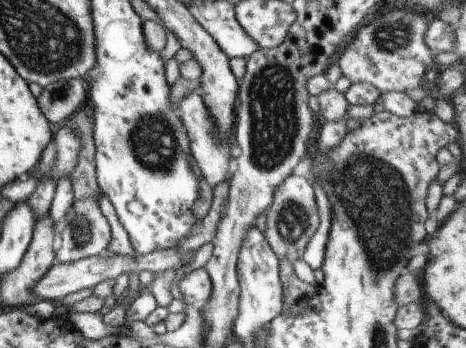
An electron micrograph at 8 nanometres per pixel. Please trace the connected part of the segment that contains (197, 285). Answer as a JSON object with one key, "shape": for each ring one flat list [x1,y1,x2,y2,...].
{"shape":[[204,268,184,273,178,280,178,291,180,291,181,302,184,306,202,307,210,297,211,287,210,278]]}

